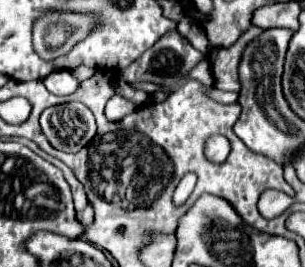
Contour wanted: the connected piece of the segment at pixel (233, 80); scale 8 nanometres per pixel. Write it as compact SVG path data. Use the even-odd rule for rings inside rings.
M256 26L250 27L230 47L212 47L208 51L208 61L212 63L212 75L214 75L214 87L222 91L240 91L238 83L238 63L242 57L245 46L262 33L262 29Z

